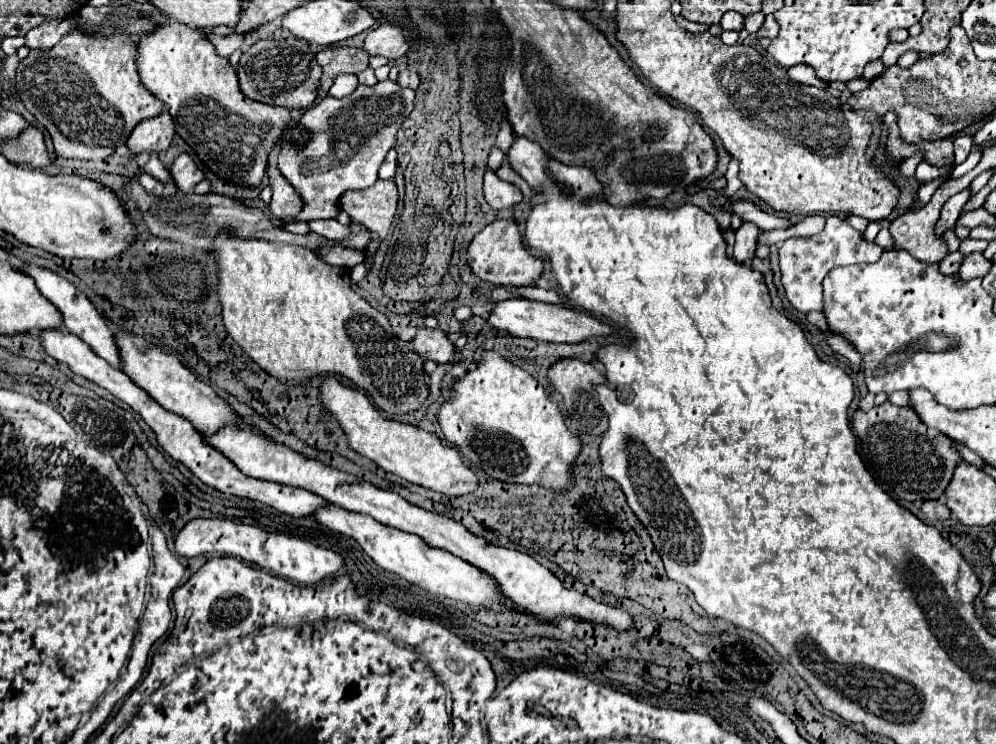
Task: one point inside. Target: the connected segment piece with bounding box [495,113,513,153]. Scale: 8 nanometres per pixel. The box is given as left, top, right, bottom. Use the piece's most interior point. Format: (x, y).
(505, 136)

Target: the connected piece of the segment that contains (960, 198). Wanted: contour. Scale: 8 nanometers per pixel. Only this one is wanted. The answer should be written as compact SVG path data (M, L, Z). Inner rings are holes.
M967 189L961 191L961 193L957 193L957 195L953 195L953 197L949 197L945 201L945 205L941 209L941 217L939 217L937 225L935 225L935 235L943 237L943 233L947 229L953 229L955 227L955 221L957 221L959 213L961 213L961 209L963 209L963 205L967 201L969 201L969 191Z

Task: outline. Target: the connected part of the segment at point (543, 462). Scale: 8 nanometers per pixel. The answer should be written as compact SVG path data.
M483 351L477 367L467 371L461 379L455 379L449 391L453 395L441 403L437 421L445 439L455 445L467 463L479 467L491 479L505 483L539 483L555 491L571 487L571 465L579 455L581 443L565 427L559 407L529 373L523 373L523 369L511 365L511 361L503 361L503 357L495 357L491 351Z

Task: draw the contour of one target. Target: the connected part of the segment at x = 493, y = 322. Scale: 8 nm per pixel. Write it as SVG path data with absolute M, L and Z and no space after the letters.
M503 299L503 301L495 301L493 309L487 317L487 323L499 331L507 331L515 337L529 337L529 339L537 339L537 341L555 341L555 343L579 343L585 341L589 337L601 337L601 335L609 335L611 327L597 321L595 317L583 313L583 311L575 311L575 309L567 309L561 305L549 305L549 303L539 303L539 301L531 301L531 299Z

